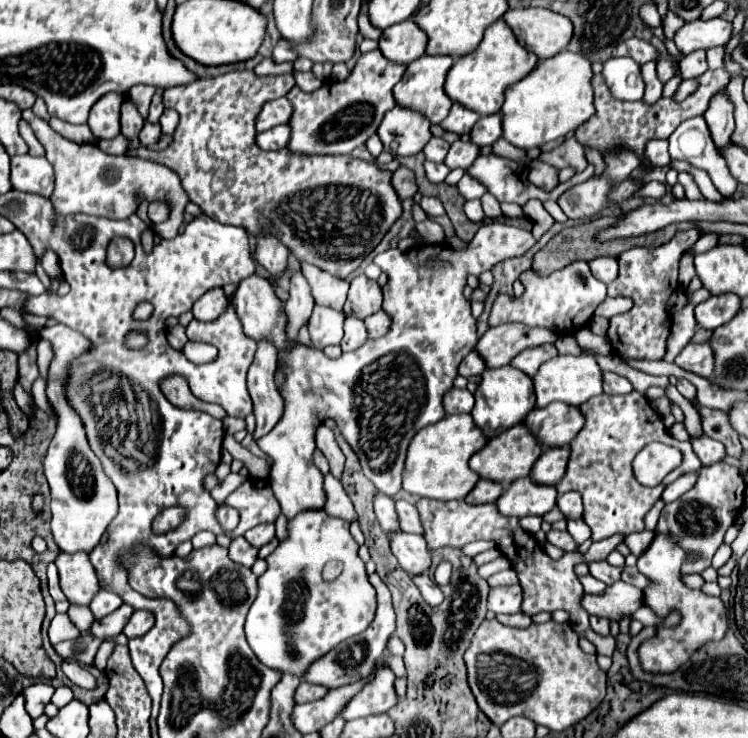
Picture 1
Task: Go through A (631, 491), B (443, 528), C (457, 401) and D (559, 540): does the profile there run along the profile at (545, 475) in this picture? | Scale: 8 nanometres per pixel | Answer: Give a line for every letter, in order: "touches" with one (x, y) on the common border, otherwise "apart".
A: touches (566, 466)
B: apart
C: apart
D: apart

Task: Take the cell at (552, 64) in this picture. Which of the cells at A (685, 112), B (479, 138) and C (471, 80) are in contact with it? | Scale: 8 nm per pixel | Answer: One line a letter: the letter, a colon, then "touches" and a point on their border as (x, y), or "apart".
A: touches (592, 102)
B: touches (501, 123)
C: touches (514, 83)

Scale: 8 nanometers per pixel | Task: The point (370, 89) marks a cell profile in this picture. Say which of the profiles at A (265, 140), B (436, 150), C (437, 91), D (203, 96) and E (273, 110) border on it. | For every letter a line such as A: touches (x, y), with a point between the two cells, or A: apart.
A: touches (288, 135)
B: apart
C: touches (395, 84)
D: touches (315, 156)
E: touches (291, 108)

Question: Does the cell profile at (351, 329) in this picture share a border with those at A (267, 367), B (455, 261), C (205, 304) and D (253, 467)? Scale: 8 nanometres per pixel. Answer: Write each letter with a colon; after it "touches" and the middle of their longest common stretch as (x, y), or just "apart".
A: apart
B: touches (355, 349)
C: apart
D: apart

